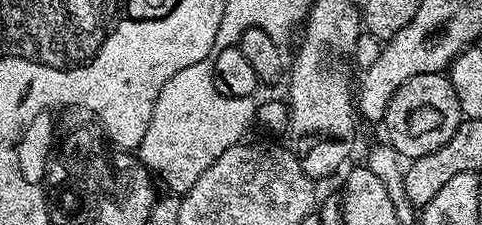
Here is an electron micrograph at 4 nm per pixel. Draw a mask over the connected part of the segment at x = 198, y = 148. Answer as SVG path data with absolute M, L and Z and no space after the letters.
M210 57L201 59L201 63L193 63L193 67L185 67L181 71L177 71L177 75L173 75L173 79L169 79L169 83L165 83L165 87L161 87L161 95L157 95L157 103L153 107L153 119L149 119L149 131L145 131L145 139L141 139L139 148L137 150L137 156L140 161L143 162L143 166L150 169L152 174L160 182L163 181L172 189L176 195L182 195L187 193L193 187L193 183L197 183L197 179L201 175L205 175L205 171L209 171L209 167L213 167L213 163L221 155L225 155L225 151L229 151L229 147L240 144L244 140L243 137L247 133L247 128L252 124L253 126L257 121L257 101L254 96L249 97L226 97L221 95L213 87L213 75L215 73L215 62Z

